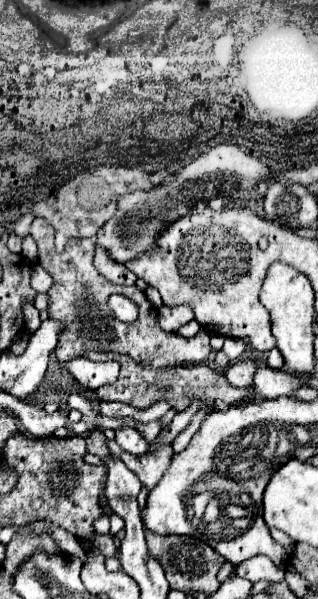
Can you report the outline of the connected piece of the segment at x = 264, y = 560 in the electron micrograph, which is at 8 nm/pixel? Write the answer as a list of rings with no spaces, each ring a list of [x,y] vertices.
[[[254,556],[254,558],[244,560],[244,564],[240,564],[238,576],[250,582],[260,582],[260,580],[280,582],[284,580],[284,570],[278,570],[274,562],[268,560],[268,556]]]

